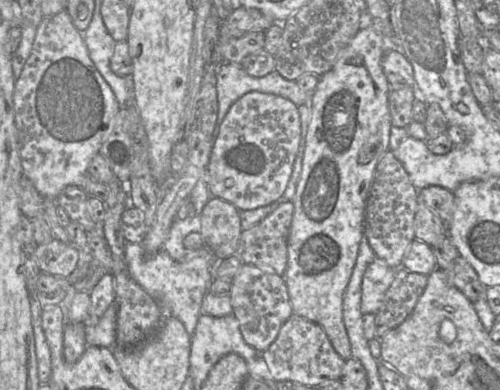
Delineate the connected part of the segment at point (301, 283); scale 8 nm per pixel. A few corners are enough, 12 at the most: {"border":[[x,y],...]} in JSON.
{"border":[[362,28],[320,77],[283,275],[353,357],[343,297],[389,150],[388,42]]}

